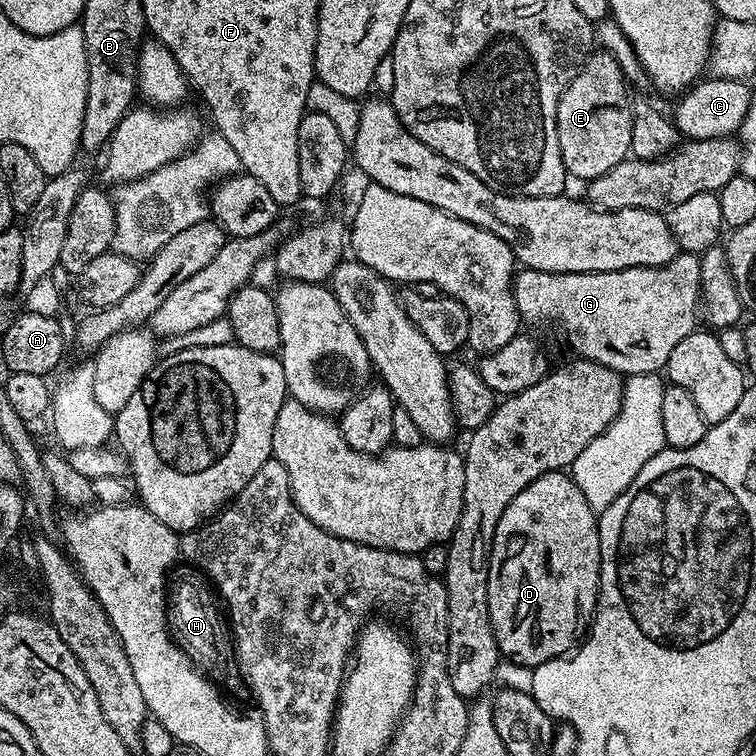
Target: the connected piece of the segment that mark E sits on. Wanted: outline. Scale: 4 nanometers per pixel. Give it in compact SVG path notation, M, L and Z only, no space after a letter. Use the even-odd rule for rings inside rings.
M596 50L585 57L574 78L567 84L561 94L556 111L556 129L558 130L559 149L562 150L562 160L565 173L577 176L581 182L598 178L613 166L623 161L631 151L633 138L633 120L630 91L624 72L614 61L612 55L603 50Z

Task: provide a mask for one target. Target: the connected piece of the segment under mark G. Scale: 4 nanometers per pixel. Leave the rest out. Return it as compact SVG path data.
M677 251L670 262L662 266L634 266L613 272L543 272L521 267L519 279L536 283L536 305L520 304L520 315L525 321L536 320L540 324L560 324L570 347L582 360L593 360L627 378L660 372L674 351L674 346L697 331L696 316L701 315L700 256L695 252Z

